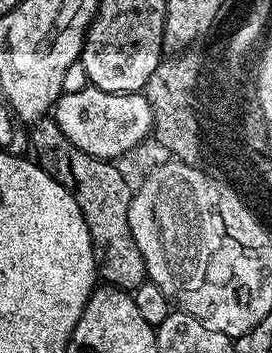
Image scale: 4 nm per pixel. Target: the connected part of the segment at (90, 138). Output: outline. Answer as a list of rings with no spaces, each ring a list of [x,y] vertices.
[[[90,85],[77,93],[64,91],[54,105],[53,118],[77,149],[108,161],[119,161],[138,143],[148,141],[154,125],[153,110],[143,93],[105,93],[105,89]]]

